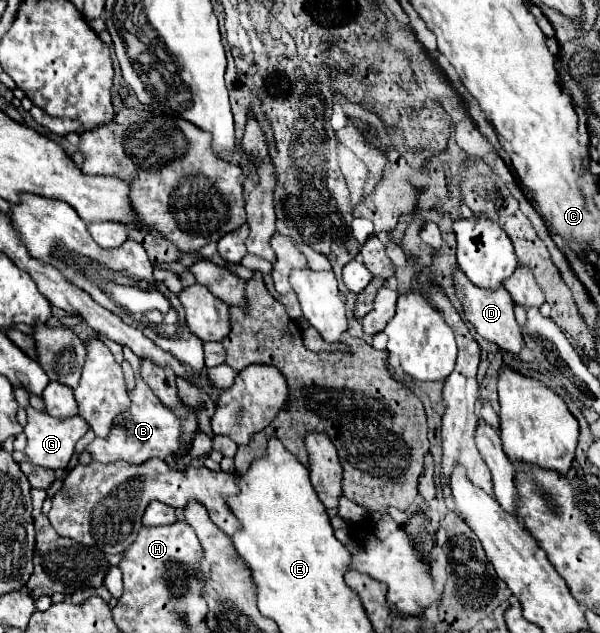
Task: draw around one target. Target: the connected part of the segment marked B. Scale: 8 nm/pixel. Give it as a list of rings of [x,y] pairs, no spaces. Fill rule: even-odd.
[[[137,379],[137,387],[135,391],[129,393],[131,397],[131,407],[127,413],[119,415],[109,439],[95,439],[87,451],[101,463],[113,463],[113,461],[129,461],[133,465],[141,465],[147,459],[165,459],[167,455],[173,455],[181,443],[179,443],[179,435],[181,435],[181,419],[177,419],[177,415],[173,415],[161,401],[159,397],[149,389],[149,385],[141,379]]]

